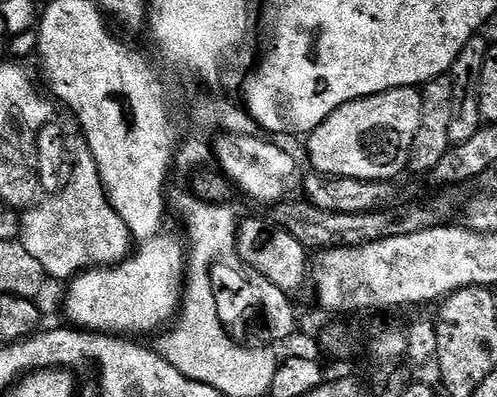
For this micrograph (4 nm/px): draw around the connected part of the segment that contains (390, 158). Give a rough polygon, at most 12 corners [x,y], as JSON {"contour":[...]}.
{"contour":[[416,87],[334,109],[307,136],[320,175],[380,183],[408,171]]}

